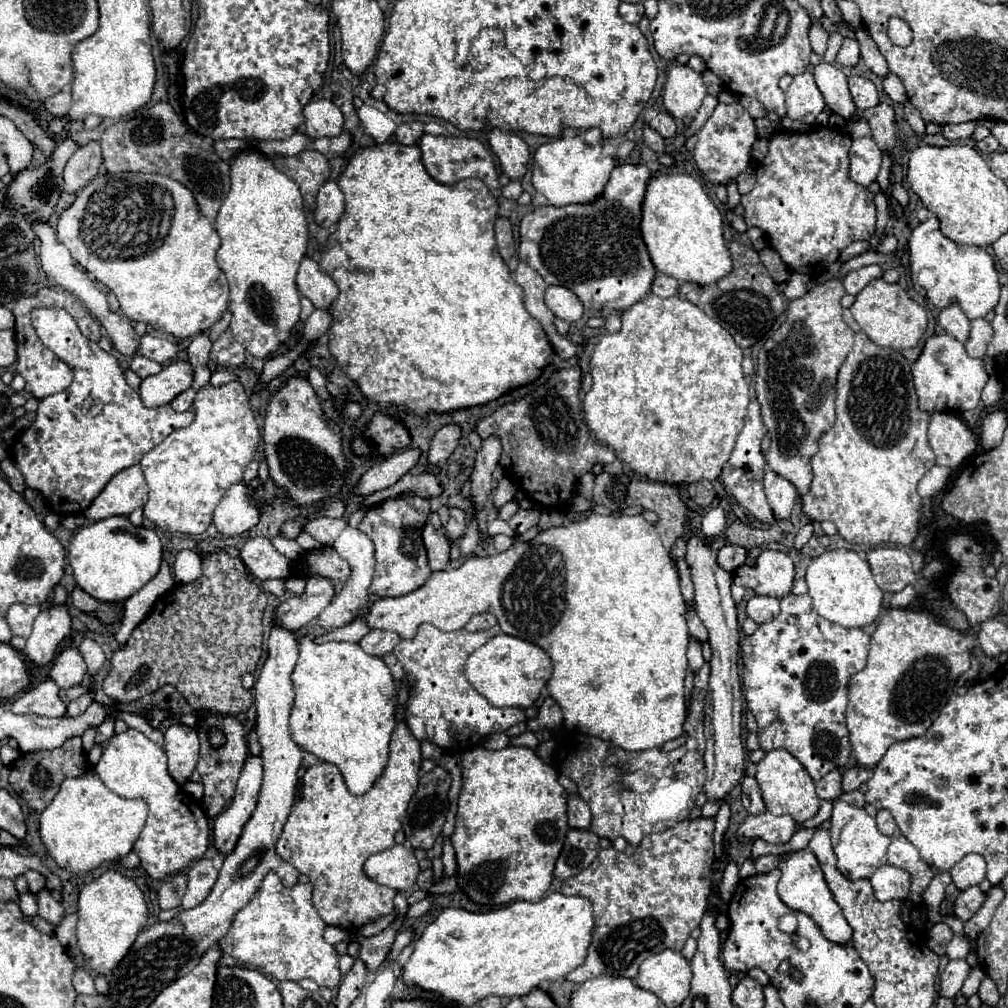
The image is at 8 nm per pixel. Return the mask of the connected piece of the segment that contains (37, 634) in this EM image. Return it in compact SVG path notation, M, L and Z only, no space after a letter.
M66 606L42 610L34 620L30 638L22 652L24 660L34 666L46 666L54 660L60 644L72 634L72 618Z

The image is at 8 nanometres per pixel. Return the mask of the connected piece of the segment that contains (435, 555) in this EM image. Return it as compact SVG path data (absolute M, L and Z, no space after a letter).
M430 522L422 528L424 548L428 552L428 562L432 570L446 570L450 562L450 542L442 530L436 530Z

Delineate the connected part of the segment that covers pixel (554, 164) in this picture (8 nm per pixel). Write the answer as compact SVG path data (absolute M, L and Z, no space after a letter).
M562 128L562 134L548 144L542 144L534 152L534 168L532 168L532 186L542 192L552 206L566 204L586 204L602 194L606 180L614 168L614 158L602 156L602 132L598 128L578 130L578 128Z

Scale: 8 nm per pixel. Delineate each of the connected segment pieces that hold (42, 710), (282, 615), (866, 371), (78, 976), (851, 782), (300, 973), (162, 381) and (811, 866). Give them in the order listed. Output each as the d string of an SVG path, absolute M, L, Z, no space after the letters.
M46 678L42 680L36 688L24 692L22 696L18 696L10 710L14 714L38 714L38 716L48 716L48 718L54 718L54 716L64 716L66 712L66 704L60 700L58 696L58 686L52 678Z
M308 576L306 590L300 596L288 596L276 610L274 620L282 620L286 628L300 630L310 620L314 620L330 602L334 600L334 584L324 576Z
M864 332L856 334L854 348L838 372L838 398L836 398L836 424L822 434L820 450L812 458L812 486L802 498L804 514L812 522L830 520L836 524L838 534L850 544L896 544L911 546L920 530L922 498L916 492L920 478L934 466L934 452L928 444L926 432L930 414L918 408L910 362L900 350L882 348L874 344Z
M78 968L78 970L74 972L72 982L74 982L74 988L76 988L76 992L78 992L78 994L90 994L90 996L92 996L92 994L96 994L94 980L92 980L92 976L90 976L86 970Z
M860 766L850 768L850 770L844 772L842 790L844 790L844 792L854 792L854 790L858 790L858 786L860 786L862 782L866 782L870 776L872 776L872 768L860 768Z
M268 872L262 886L250 900L250 904L236 914L228 934L218 944L224 954L236 958L240 964L258 969L280 982L282 980L298 982L302 978L312 978L314 982L318 982L324 988L336 988L342 980L342 974L338 970L340 956L334 950L334 946L324 940L324 936L322 936L324 928L326 928L324 920L318 916L318 910L312 906L312 884L308 882L308 884L296 884L292 888L286 888L280 882L276 872Z
M174 360L160 374L148 376L140 384L140 398L148 408L158 408L170 404L174 396L190 388L194 372L188 362Z
M808 848L800 850L800 852L792 852L780 864L780 870L782 870L782 878L778 882L778 894L780 894L782 902L792 910L808 914L816 922L816 926L822 930L822 934L828 940L832 940L834 944L848 944L852 940L852 928L846 922L846 918L842 916L840 906L836 904L836 900L824 880L824 874L820 870L816 856Z

